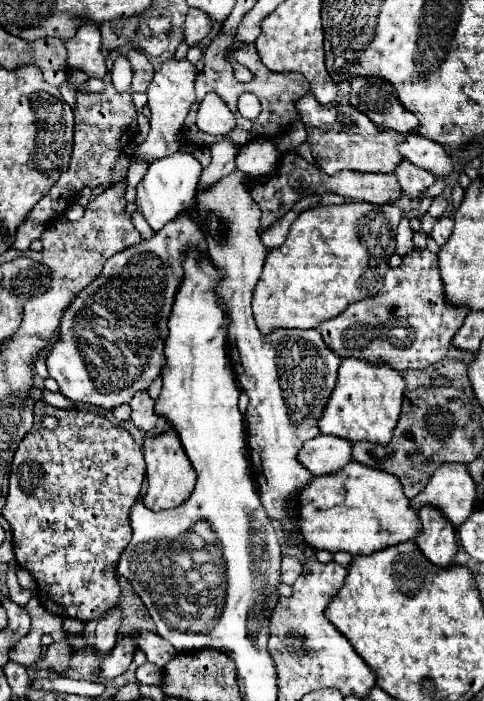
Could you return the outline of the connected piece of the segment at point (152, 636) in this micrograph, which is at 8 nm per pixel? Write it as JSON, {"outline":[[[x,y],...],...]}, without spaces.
{"outline":[[[143,632],[137,636],[137,646],[139,650],[143,650],[147,654],[147,660],[157,664],[157,666],[165,666],[177,652],[175,648],[161,636],[157,636],[155,632]]]}

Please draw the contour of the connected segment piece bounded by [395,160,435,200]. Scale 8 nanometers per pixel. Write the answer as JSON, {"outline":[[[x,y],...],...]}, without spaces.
{"outline":[[[405,160],[397,166],[395,174],[399,178],[403,196],[407,196],[409,200],[421,200],[423,192],[435,182],[429,172],[421,172],[421,168],[413,168],[413,164],[405,164]]]}

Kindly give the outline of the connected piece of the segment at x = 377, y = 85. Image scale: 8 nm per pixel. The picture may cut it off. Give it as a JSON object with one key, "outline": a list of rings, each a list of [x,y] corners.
{"outline":[[[351,78],[349,104],[361,110],[381,130],[407,134],[409,130],[417,128],[417,118],[411,116],[411,112],[405,112],[401,104],[397,104],[393,88],[389,88],[389,84],[383,80]]]}

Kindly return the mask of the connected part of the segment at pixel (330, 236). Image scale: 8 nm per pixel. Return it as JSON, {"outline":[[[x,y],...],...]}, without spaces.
{"outline":[[[365,202],[301,212],[283,246],[267,254],[263,274],[255,286],[253,314],[259,332],[267,336],[279,328],[317,328],[321,322],[339,316],[349,304],[375,296],[383,288],[389,258],[395,252],[401,216],[403,212],[395,204],[375,206]]]}

